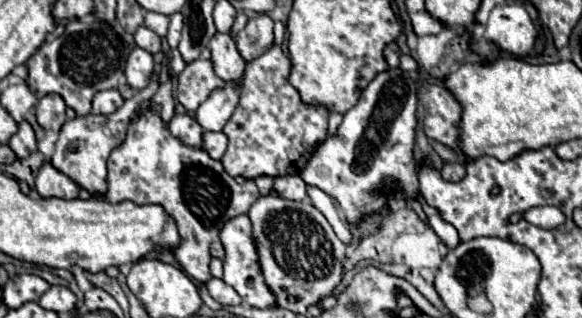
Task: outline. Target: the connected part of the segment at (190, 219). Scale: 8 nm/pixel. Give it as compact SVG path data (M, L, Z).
M142 115L142 119L130 121L126 141L122 143L122 147L118 147L118 151L112 151L108 159L108 183L110 187L108 187L108 193L104 195L106 201L120 203L124 199L130 199L138 205L158 203L164 207L168 215L176 219L178 231L182 235L182 243L172 253L176 261L184 267L184 271L198 283L208 283L208 279L212 277L208 269L210 259L212 259L208 247L212 239L220 233L226 219L240 215L240 213L248 213L252 203L260 197L260 191L252 179L238 185L230 175L226 175L226 171L222 169L222 163L210 159L210 155L206 155L204 149L192 149L192 147L178 143L178 139L174 139L170 131L164 127L160 115Z

